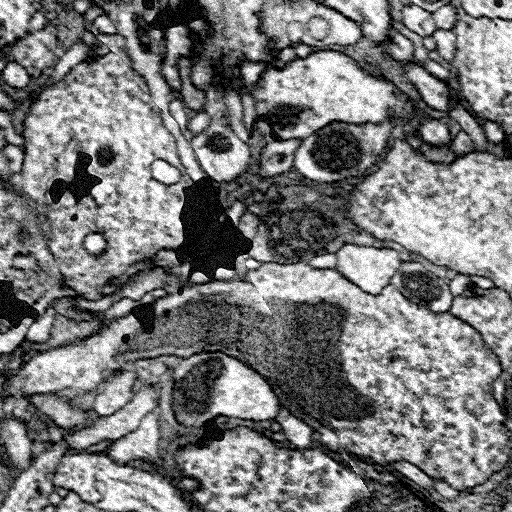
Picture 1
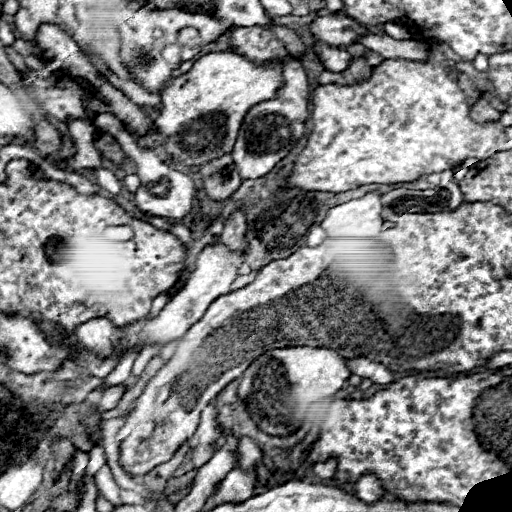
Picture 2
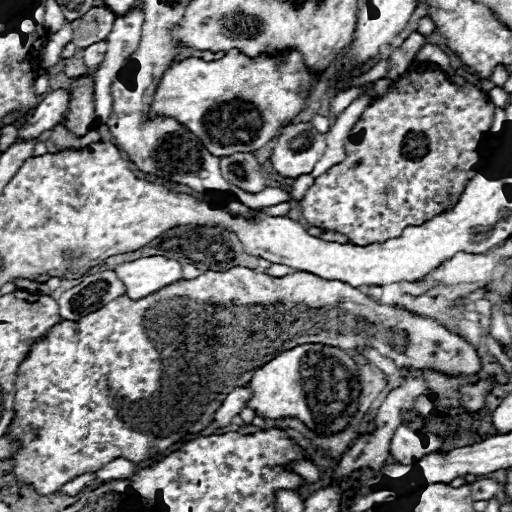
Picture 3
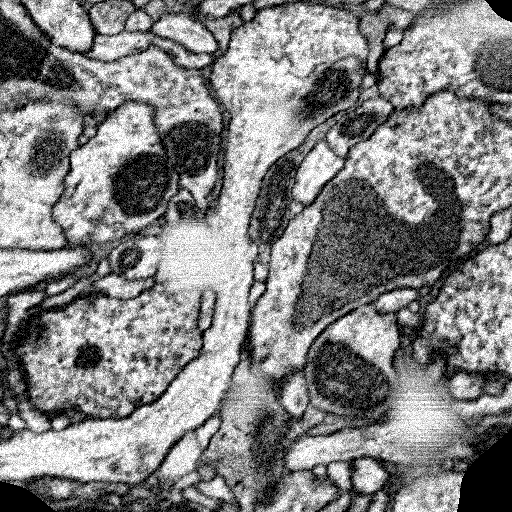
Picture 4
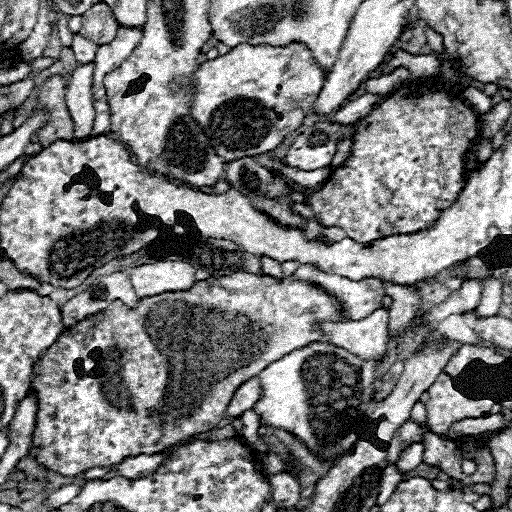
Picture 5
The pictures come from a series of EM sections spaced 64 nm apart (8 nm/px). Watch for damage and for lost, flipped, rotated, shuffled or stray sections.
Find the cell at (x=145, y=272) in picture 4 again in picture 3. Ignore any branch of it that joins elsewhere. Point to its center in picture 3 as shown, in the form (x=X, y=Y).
(x=299, y=148)

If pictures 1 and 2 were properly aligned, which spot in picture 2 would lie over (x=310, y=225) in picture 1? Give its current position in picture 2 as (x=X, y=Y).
(x=288, y=211)

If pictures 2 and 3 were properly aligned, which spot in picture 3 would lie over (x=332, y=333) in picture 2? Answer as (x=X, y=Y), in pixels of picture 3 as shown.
(x=239, y=362)

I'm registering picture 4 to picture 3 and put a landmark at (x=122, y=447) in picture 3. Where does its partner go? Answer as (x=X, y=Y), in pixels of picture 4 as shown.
(x=485, y=213)

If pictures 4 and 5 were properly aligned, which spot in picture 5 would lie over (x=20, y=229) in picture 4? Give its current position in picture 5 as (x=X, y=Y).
(x=327, y=30)

